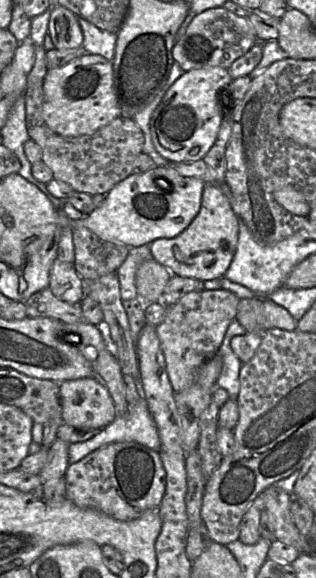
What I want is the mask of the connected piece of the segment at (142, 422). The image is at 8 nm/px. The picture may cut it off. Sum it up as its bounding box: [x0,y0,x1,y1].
[69,386,160,464]

